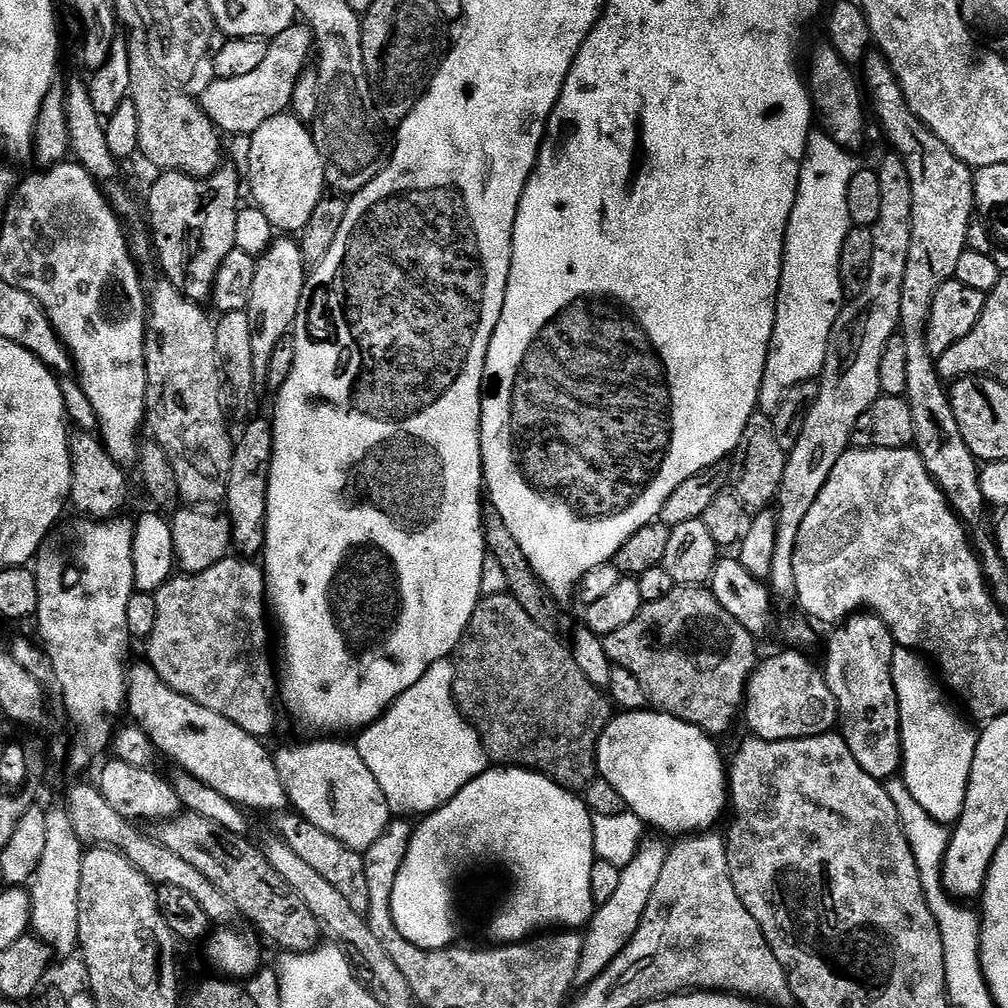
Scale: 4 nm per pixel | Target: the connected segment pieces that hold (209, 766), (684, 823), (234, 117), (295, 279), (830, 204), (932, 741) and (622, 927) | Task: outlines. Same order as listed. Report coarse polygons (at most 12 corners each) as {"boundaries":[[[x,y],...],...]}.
{"boundaries":[[[127,669],[127,715],[161,757],[245,810],[289,807],[273,753]],[[621,711],[596,771],[627,811],[673,837],[730,804],[711,735]],[[303,23],[271,37],[250,74],[212,85],[200,107],[247,137],[289,111],[314,52]],[[295,239],[257,259],[246,309],[253,378],[293,331],[306,265]],[[808,137],[759,411],[816,380],[858,163]],[[897,647],[902,779],[930,818],[962,814],[977,733],[923,655]],[[645,839],[583,933],[576,984],[622,954],[646,914],[669,845]]]}

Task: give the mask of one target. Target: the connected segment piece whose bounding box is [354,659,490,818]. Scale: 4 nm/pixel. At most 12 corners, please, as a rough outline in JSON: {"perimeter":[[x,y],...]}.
{"perimeter":[[434,662],[355,737],[393,814],[437,812],[490,767]]}

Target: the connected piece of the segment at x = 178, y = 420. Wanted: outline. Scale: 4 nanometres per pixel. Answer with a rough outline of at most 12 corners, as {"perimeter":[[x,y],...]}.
{"perimeter":[[166,279],[148,296],[146,428],[181,501],[230,482],[213,317]]}

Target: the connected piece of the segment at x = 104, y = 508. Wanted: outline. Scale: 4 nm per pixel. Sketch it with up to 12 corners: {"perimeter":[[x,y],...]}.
{"perimeter":[[71,433],[70,504],[89,521],[121,515],[125,469],[99,435]]}

